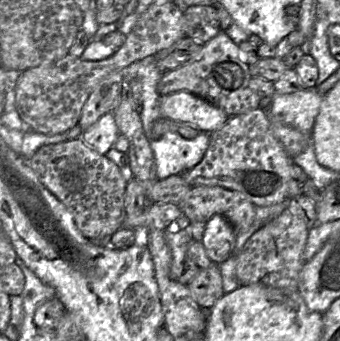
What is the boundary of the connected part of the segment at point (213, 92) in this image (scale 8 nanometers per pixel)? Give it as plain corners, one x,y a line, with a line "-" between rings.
221,31
203,44
202,50
193,60
164,73
157,90
161,96
179,91
190,92
219,108
228,117
234,117
260,108
261,98
249,87
251,78
249,65
243,60
238,45

